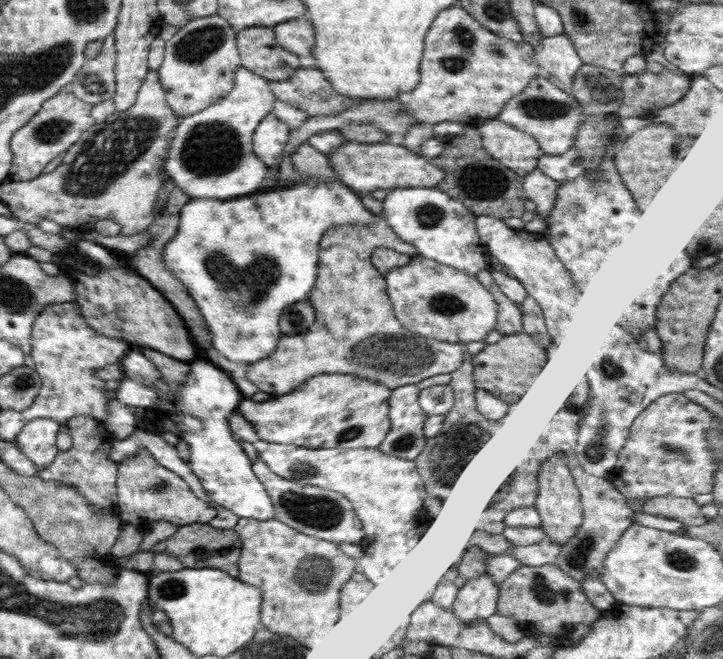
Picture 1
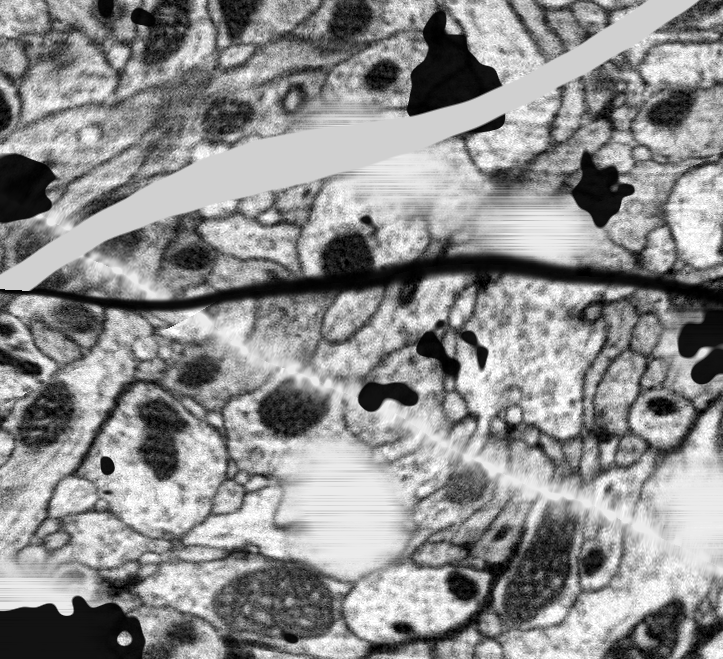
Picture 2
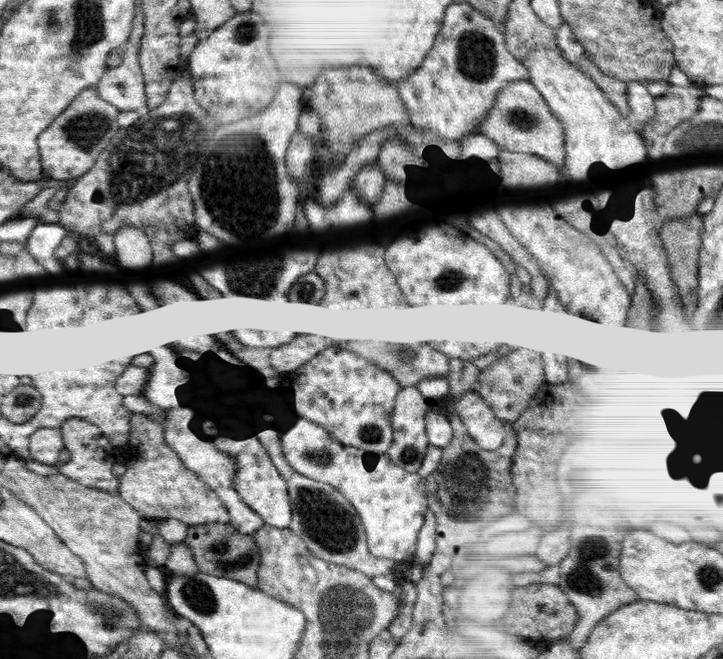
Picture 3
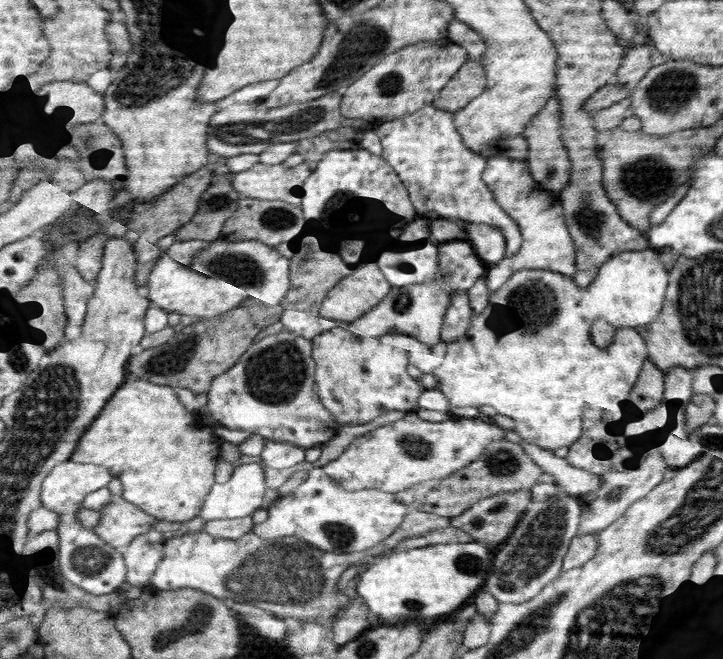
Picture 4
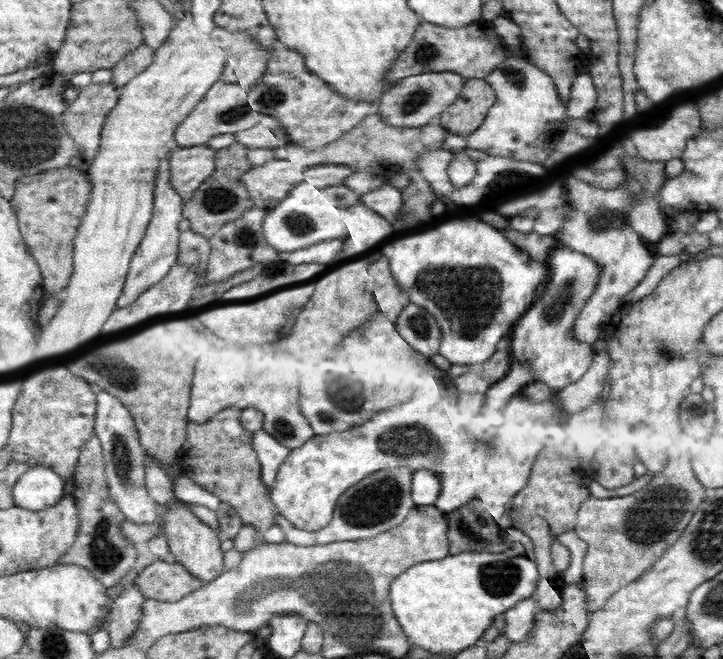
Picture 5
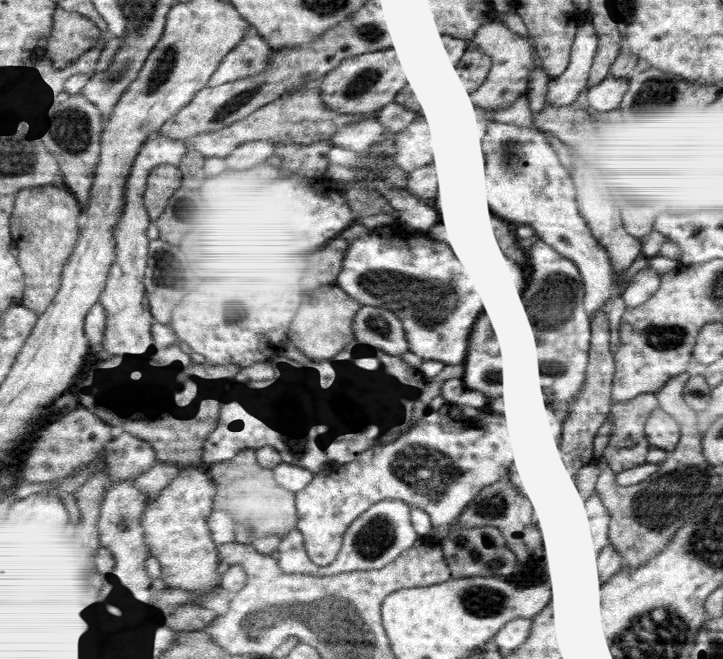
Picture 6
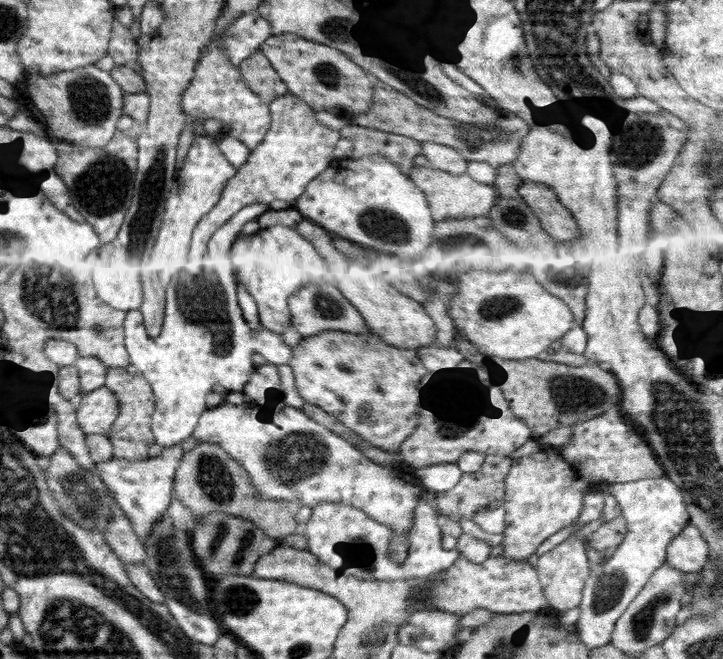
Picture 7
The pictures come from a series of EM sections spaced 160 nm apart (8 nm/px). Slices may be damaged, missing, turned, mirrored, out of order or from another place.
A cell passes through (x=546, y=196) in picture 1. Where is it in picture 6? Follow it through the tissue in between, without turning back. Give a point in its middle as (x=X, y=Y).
(x=127, y=321)

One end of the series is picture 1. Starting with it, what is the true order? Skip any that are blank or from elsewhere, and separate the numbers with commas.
1, 3, 5, 6, 7, 4, 2

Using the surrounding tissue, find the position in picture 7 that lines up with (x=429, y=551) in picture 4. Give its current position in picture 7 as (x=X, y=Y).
(x=291, y=580)

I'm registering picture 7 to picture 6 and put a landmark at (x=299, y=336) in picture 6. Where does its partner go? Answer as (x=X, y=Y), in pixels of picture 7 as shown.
(x=420, y=335)

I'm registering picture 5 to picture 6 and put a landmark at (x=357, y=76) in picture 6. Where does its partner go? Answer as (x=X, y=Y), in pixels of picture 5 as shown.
(x=402, y=98)

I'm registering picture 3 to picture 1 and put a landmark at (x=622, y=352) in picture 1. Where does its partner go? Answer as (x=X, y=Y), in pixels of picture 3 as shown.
(x=601, y=304)

